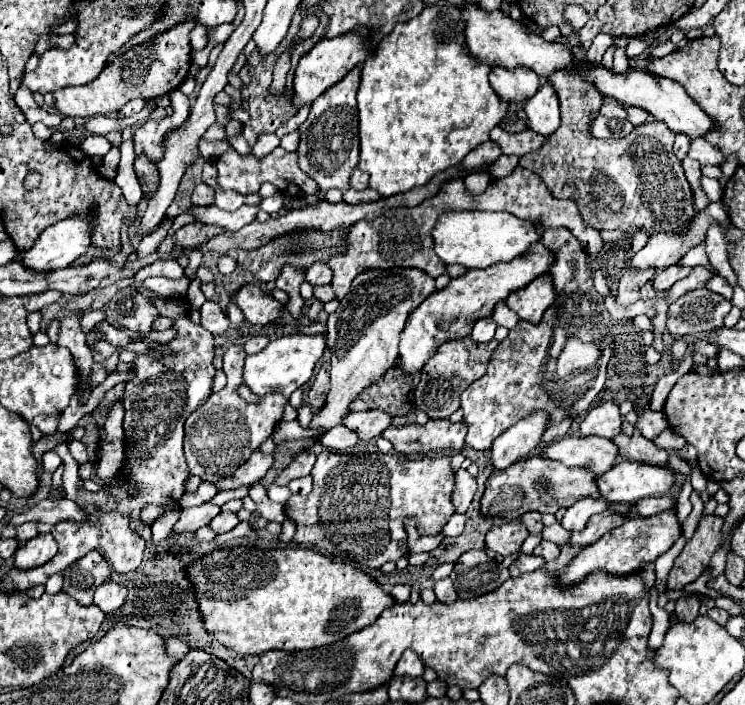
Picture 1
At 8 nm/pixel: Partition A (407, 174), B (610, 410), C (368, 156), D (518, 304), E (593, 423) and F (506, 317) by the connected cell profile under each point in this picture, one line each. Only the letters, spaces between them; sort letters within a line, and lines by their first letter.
A C
B E
D
F

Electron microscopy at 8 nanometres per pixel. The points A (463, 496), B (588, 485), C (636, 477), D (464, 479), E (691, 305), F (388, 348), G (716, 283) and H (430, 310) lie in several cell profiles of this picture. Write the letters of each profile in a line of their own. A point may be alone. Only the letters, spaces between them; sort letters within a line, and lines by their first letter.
A D
B
C
E
F
G
H

